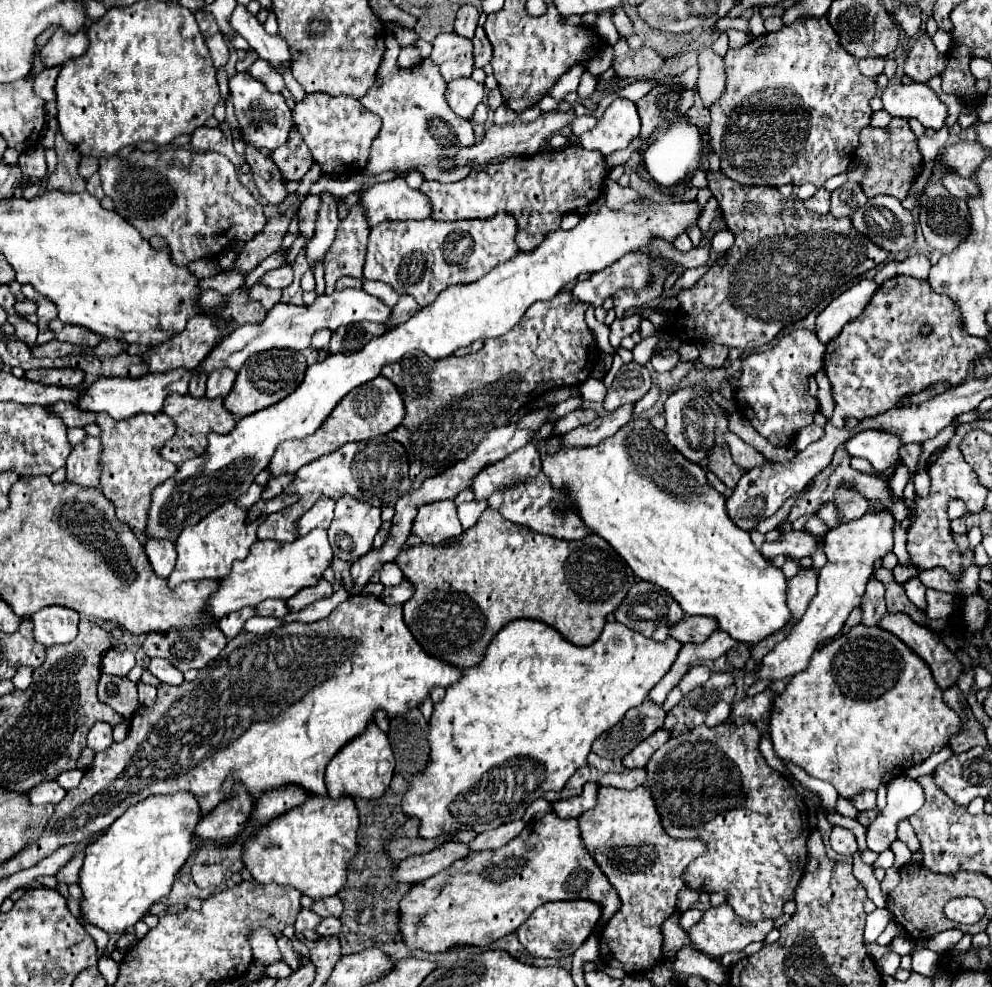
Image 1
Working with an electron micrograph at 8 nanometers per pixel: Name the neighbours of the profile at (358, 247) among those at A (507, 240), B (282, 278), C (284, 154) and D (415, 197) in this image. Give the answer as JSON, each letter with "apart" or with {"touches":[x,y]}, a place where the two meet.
{"A":{"touches":[366,253]},"B":"apart","C":"apart","D":{"touches":[365,213]}}

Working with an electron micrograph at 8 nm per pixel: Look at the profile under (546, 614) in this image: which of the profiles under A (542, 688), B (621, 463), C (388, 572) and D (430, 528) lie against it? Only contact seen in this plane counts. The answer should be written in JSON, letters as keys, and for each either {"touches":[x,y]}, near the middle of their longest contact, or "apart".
{"A":{"touches":[542,622]},"B":{"touches":[616,551]},"C":{"touches":[400,568]},"D":{"touches":[443,542]}}

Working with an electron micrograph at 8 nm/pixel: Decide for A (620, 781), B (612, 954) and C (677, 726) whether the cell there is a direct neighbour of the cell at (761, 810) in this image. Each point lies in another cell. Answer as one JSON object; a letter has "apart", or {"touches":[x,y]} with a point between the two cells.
{"A":{"touches":[646,777]},"B":{"touches":[675,836]},"C":{"touches":[698,727]}}

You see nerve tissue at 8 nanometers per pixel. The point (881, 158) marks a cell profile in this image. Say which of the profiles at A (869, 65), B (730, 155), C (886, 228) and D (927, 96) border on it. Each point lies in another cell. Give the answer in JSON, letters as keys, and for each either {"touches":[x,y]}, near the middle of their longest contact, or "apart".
{"A":"apart","B":{"touches":[858,141]},"C":{"touches":[885,194]},"D":{"touches":[901,116]}}

